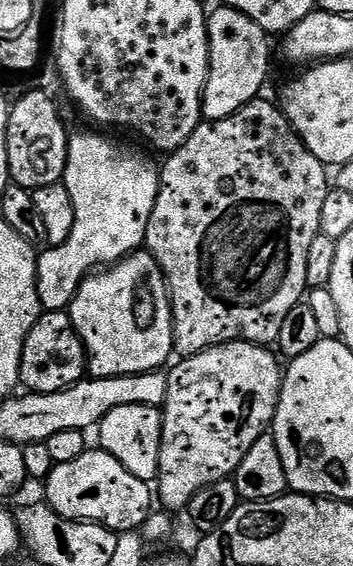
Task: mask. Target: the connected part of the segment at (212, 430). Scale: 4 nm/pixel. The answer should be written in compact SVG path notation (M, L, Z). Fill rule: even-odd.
M220 343L197 355L181 358L180 364L173 371L167 372L168 396L162 408L164 424L160 473L154 483L161 508L172 513L183 512L188 502L199 491L206 489L206 485L232 479L238 465L242 465L242 457L250 453L250 445L254 445L254 441L258 441L258 437L262 437L271 428L280 396L282 363L275 354L272 356L268 351L271 350L267 346L258 343Z

